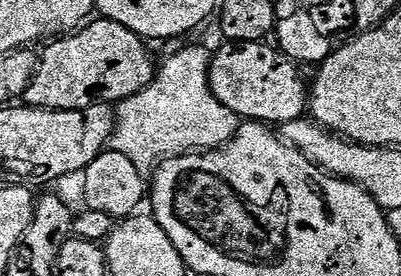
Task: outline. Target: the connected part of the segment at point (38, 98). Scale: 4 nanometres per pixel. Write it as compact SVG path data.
M92 19L82 28L52 39L47 46L43 56L41 52L38 57L35 77L31 79L31 84L25 93L26 103L32 108L81 110L96 102L115 106L118 105L119 101L145 90L145 86L149 86L149 82L157 71L156 61L151 61L151 56L147 53L148 45L143 37L112 20Z

